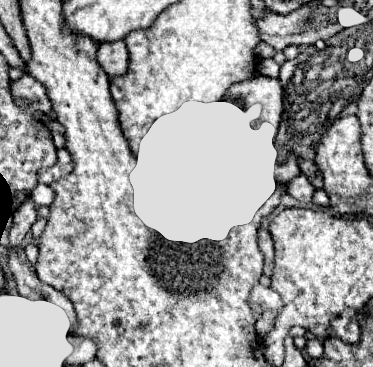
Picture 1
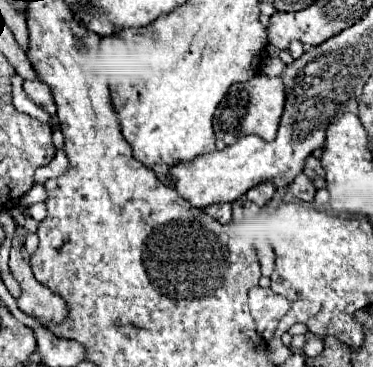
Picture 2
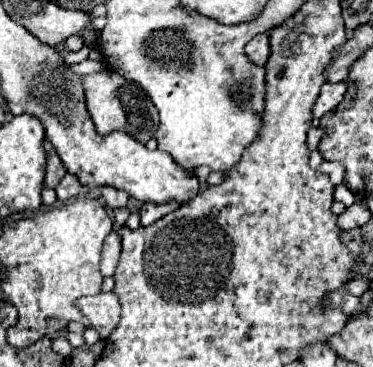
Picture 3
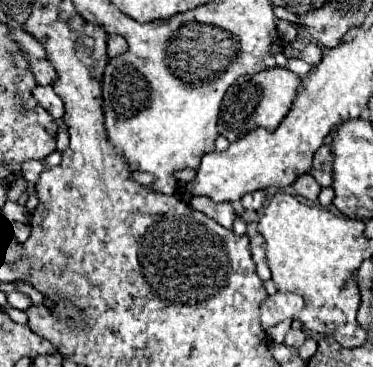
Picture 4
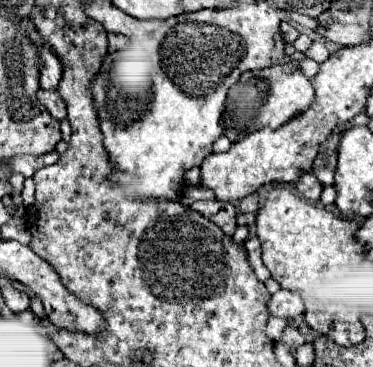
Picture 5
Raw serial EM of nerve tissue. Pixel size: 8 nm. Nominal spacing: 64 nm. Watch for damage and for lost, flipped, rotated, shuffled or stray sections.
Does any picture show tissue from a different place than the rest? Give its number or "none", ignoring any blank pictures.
none

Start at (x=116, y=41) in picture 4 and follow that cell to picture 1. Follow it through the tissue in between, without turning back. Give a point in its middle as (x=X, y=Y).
(x=113, y=57)

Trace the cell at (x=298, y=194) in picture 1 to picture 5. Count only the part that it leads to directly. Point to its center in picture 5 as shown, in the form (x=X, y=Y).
(x=309, y=187)

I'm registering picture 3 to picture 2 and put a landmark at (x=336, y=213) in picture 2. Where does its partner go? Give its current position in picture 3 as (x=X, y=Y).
(x=36, y=213)

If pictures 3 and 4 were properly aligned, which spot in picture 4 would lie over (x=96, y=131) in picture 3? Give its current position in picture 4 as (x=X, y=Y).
(x=276, y=131)

